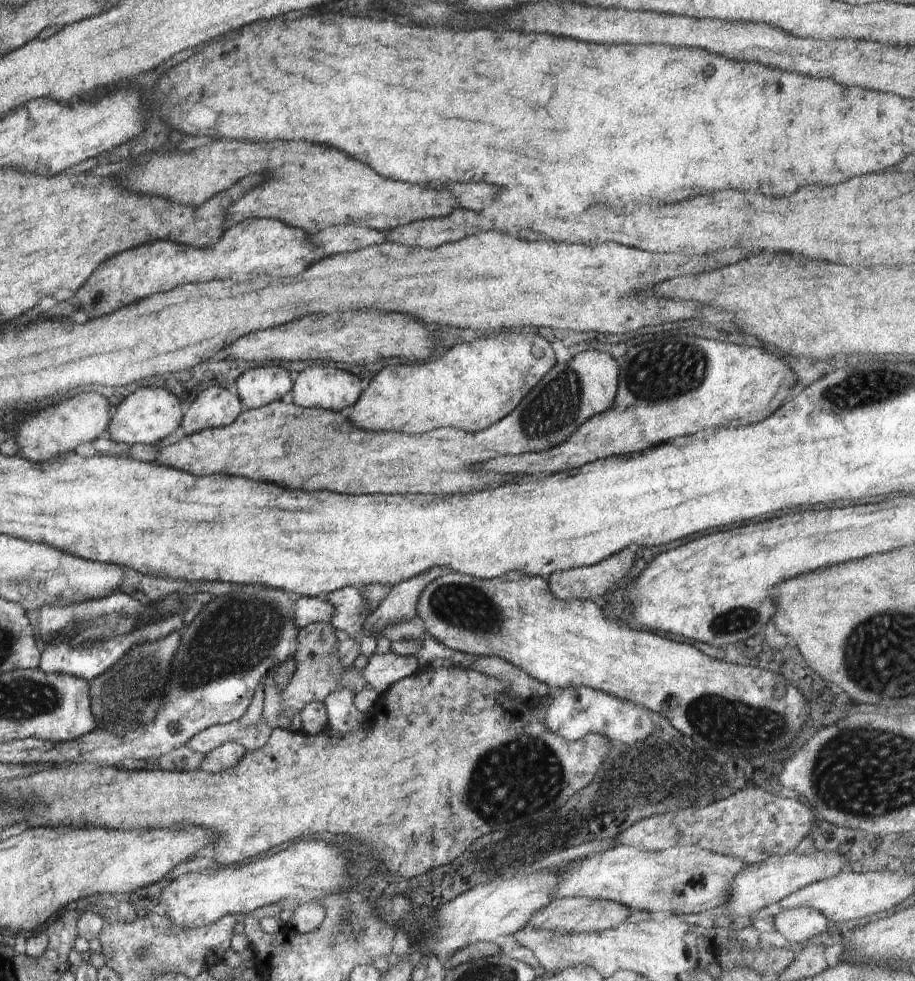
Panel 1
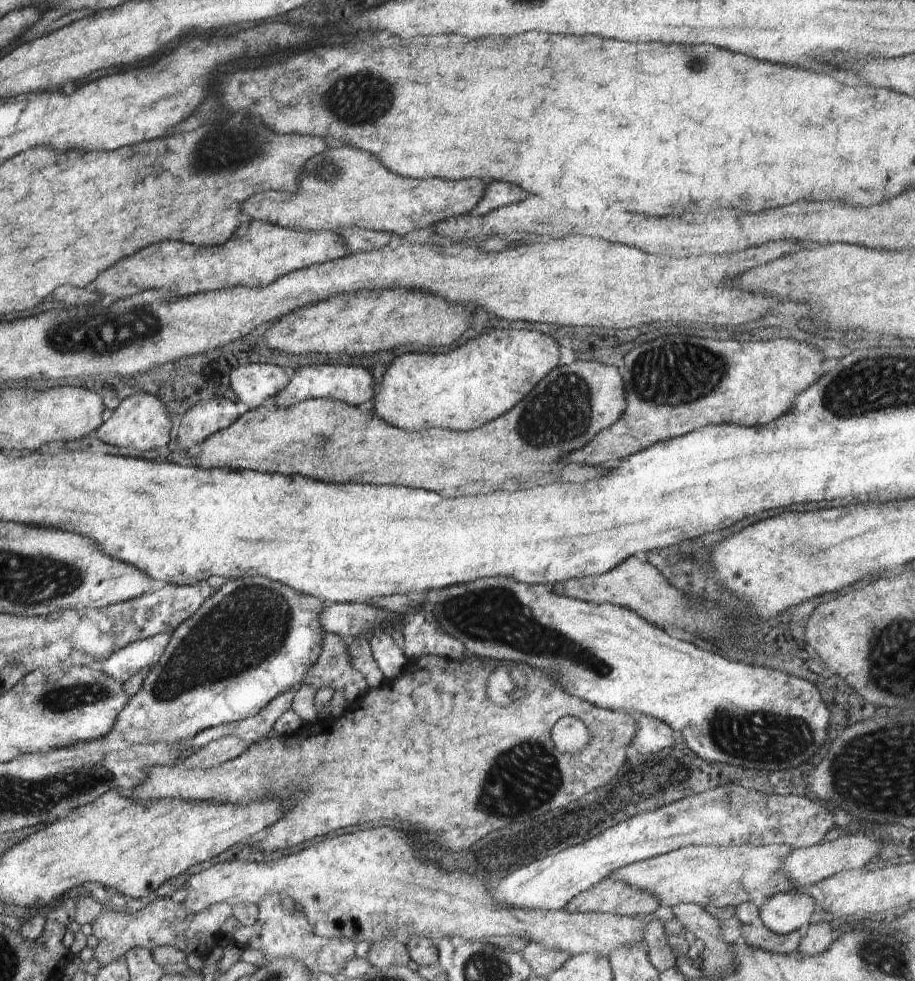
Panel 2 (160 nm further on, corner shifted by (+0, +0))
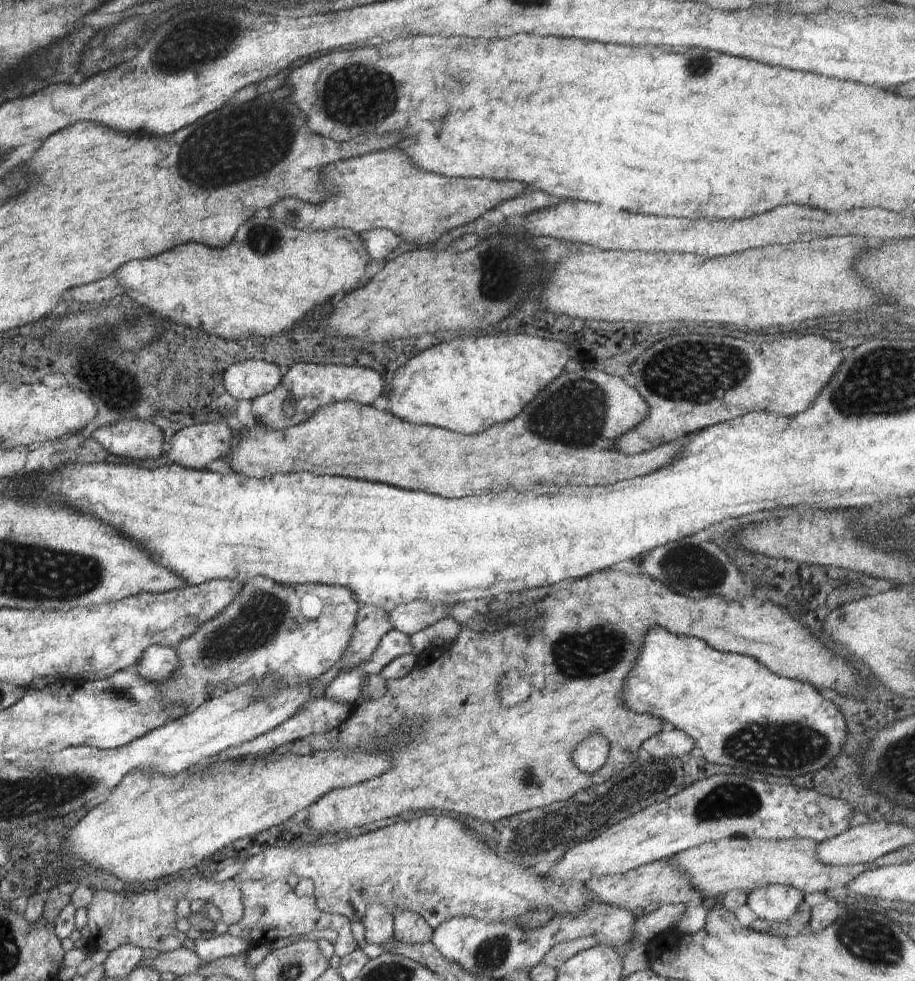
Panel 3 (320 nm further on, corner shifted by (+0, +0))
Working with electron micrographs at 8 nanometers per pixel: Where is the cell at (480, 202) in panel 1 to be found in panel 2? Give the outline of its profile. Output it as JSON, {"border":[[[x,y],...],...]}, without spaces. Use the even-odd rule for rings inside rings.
{"border":[[[492,182],[470,214],[473,217],[484,216],[490,214],[493,210],[508,205],[517,205],[522,200],[526,200],[528,196],[530,194],[524,192],[518,186],[504,184],[504,182]]]}

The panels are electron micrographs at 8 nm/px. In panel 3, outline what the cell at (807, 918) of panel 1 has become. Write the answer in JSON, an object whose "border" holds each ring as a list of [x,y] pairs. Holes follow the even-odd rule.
{"border":[[[768,885],[747,894],[745,904],[765,921],[775,923],[790,920],[798,905],[804,901],[804,893],[786,885]]]}

